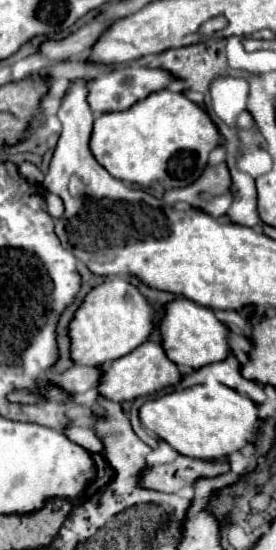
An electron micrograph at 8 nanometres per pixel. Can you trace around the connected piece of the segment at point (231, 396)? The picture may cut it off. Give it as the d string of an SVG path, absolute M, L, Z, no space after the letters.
M196 385L180 391L166 393L162 397L156 397L152 401L146 401L140 411L140 421L146 427L146 431L156 433L160 439L164 439L172 449L176 449L182 455L198 457L198 459L224 459L228 453L242 449L246 443L252 441L252 431L258 421L256 415L256 403L240 393L236 393L230 387L224 385Z

